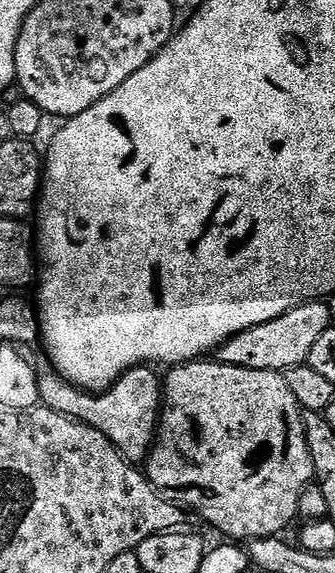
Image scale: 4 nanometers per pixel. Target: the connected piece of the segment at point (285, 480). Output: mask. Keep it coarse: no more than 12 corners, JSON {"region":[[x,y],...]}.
{"region":[[286,378],[162,380],[152,487],[232,542],[280,536],[316,471]]}

